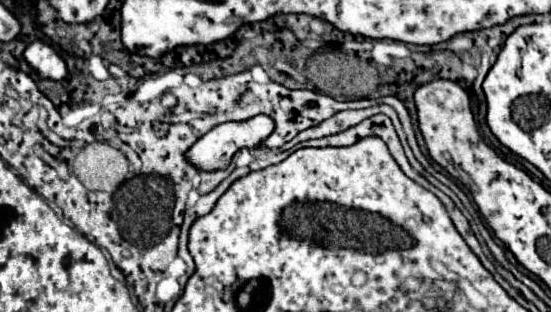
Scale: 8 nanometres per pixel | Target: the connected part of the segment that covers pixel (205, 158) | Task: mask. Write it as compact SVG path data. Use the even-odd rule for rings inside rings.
M256 115L250 117L246 121L228 121L228 123L220 123L216 125L212 131L208 131L204 137L200 137L186 153L188 161L192 165L196 165L202 171L216 171L216 169L226 169L234 157L234 153L238 153L240 149L252 149L252 147L260 147L266 137L274 131L274 119L268 115Z

